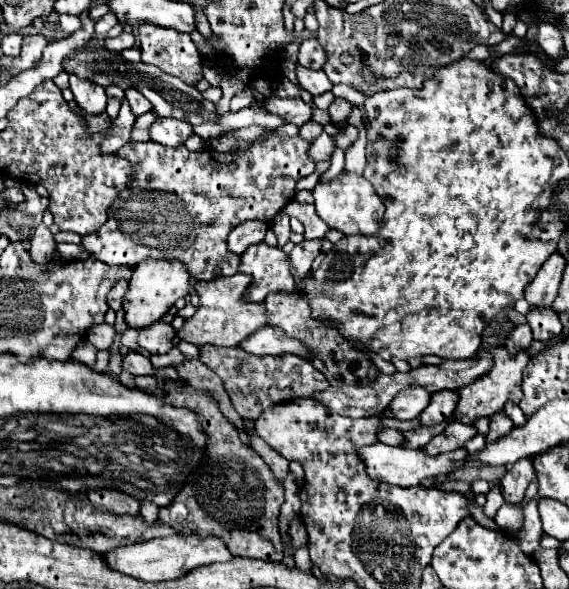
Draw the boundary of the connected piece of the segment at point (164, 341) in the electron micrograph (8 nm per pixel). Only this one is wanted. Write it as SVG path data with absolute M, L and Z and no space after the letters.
M157 321L139 331L137 343L151 355L161 355L161 353L169 353L173 349L173 337L175 337L173 327L169 323Z

